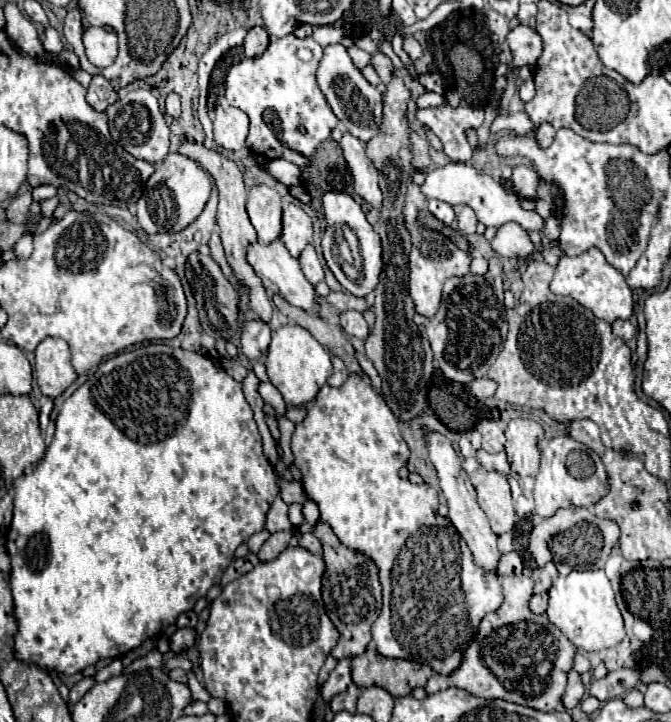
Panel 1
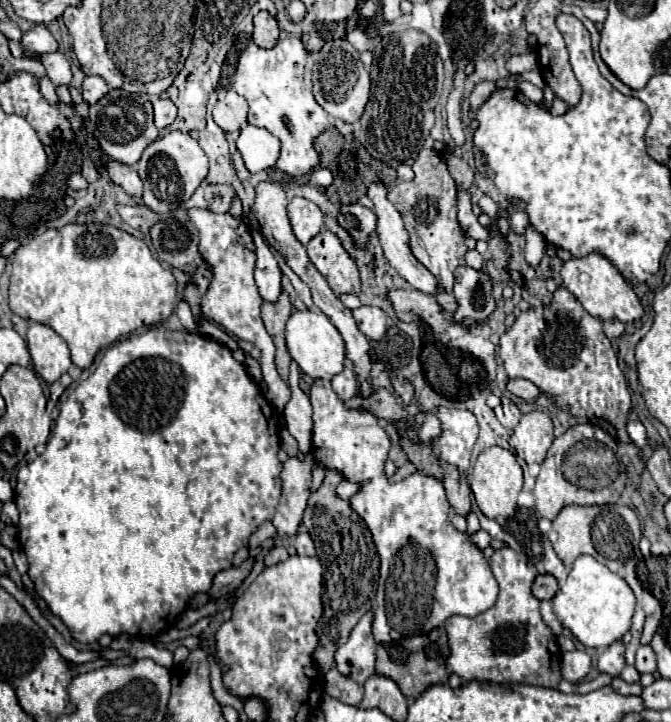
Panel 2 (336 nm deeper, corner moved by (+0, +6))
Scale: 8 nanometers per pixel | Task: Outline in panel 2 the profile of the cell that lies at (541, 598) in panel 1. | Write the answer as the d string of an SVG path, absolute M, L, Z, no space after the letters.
M539 574L533 582L533 596L539 600L551 600L557 592L557 580L549 574Z

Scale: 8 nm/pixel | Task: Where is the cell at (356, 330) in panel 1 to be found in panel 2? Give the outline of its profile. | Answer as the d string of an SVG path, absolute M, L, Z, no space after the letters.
M361 306L361 308L353 310L353 318L359 324L359 330L371 342L379 342L389 328L387 314L381 308L375 308L375 306Z

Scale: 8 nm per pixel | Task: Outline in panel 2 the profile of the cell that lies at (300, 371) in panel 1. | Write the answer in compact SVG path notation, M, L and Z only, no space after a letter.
M293 310L291 318L287 320L287 348L289 348L291 358L299 364L299 368L311 378L331 380L335 374L343 372L345 342L339 330L329 320L329 316L325 316L323 312Z

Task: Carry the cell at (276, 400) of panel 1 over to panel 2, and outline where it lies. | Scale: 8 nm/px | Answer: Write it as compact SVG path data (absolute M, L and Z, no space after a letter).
M321 380L321 408L313 416L313 444L311 452L319 466L339 470L347 480L359 482L361 492L351 498L353 510L365 520L373 534L380 558L380 576L376 591L373 636L377 642L391 642L415 634L429 634L441 626L449 616L477 616L491 608L497 600L497 582L491 574L483 552L469 542L469 534L459 532L449 522L449 502L443 484L425 474L411 474L409 478L391 484L383 474L383 464L389 452L389 438L377 424L377 418L365 410L347 410L331 388L329 380Z

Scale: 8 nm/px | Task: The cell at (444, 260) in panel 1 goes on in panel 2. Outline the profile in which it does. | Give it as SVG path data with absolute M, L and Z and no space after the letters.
M423 148L413 164L415 180L399 182L389 188L387 200L401 212L405 228L411 236L411 250L415 258L439 280L445 292L453 288L453 272L465 264L465 232L457 220L457 182L447 170L447 162L433 148Z

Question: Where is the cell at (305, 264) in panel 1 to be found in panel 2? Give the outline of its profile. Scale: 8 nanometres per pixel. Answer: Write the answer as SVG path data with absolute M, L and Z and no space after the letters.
M323 228L307 244L307 254L313 266L325 276L331 290L339 294L359 294L361 276L355 260L343 248L337 234Z

